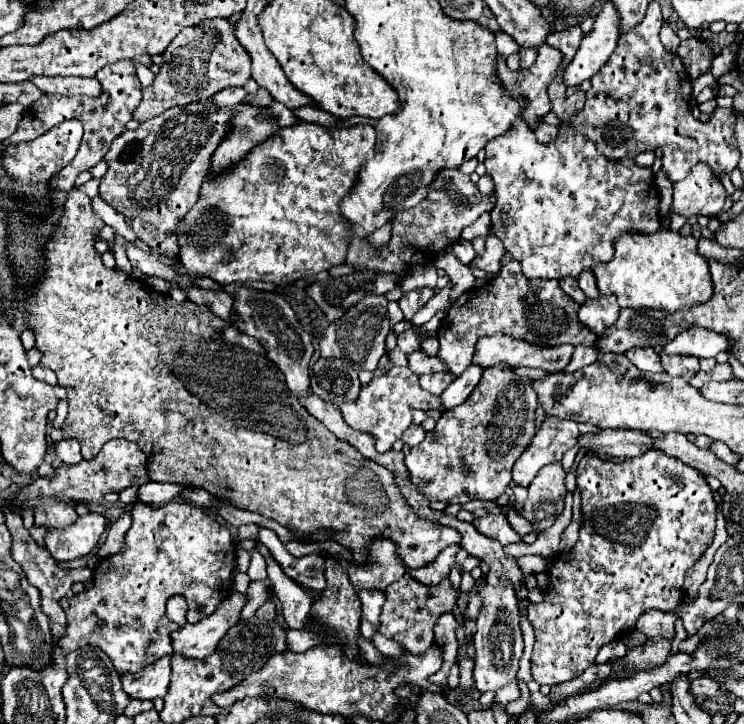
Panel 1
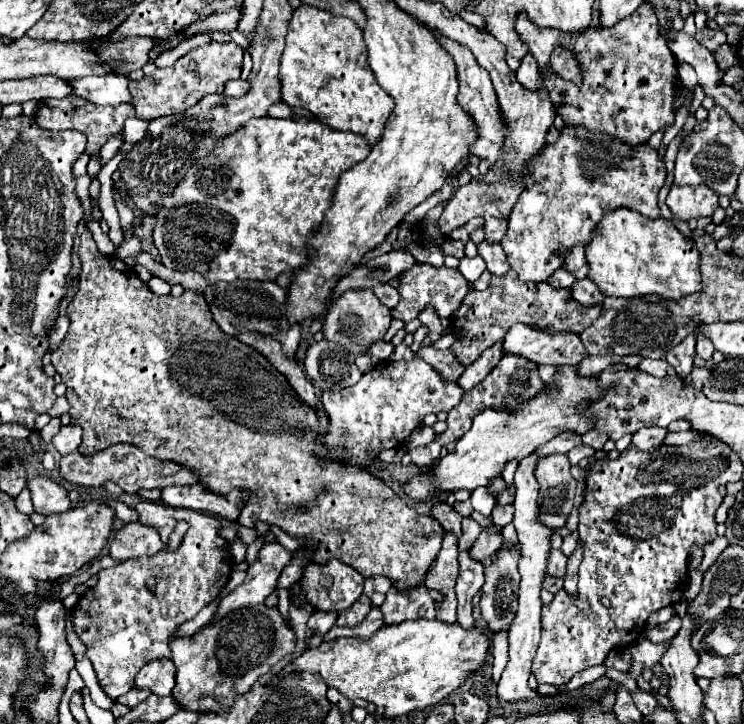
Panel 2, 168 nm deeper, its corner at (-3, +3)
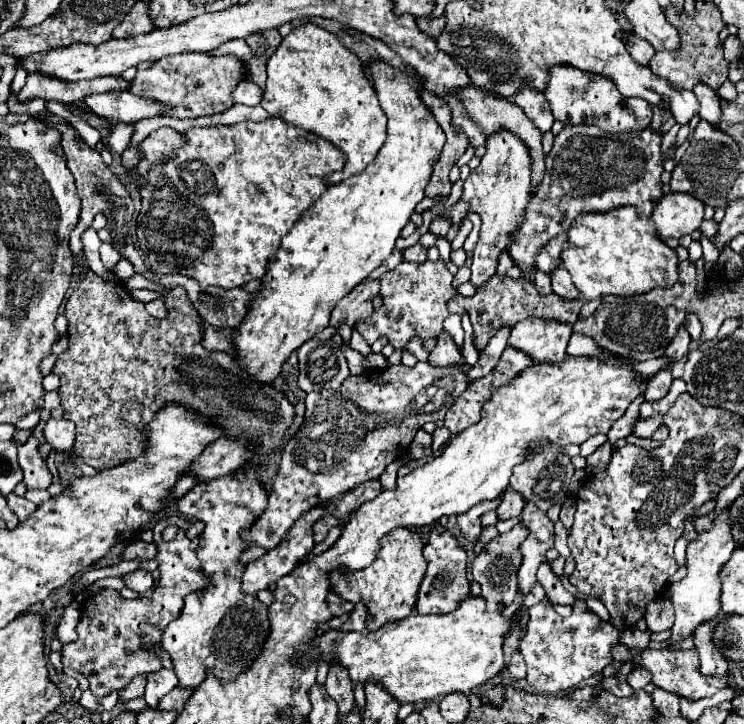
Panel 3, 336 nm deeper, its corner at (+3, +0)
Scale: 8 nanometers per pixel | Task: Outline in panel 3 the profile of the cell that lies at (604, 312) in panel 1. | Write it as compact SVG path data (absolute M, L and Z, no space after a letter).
M557 269L557 273L551 273L551 285L553 285L553 293L559 295L561 299L569 299L569 301L575 301L579 297L577 293L577 287L573 285L569 273L565 269Z

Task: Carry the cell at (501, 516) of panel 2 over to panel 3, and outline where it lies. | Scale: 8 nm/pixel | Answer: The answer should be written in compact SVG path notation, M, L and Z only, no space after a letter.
M507 489L503 501L501 501L499 507L497 507L497 517L499 517L499 519L517 517L517 515L521 513L523 505L525 505L525 497L521 497L521 493L517 493L517 491L513 491L513 489Z

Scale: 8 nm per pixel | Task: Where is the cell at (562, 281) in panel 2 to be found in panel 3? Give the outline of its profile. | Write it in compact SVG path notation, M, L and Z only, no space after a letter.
M537 271L533 283L535 283L535 287L537 287L539 293L543 293L543 295L549 295L549 293L551 293L551 281L549 281L549 277L547 277L545 273Z

